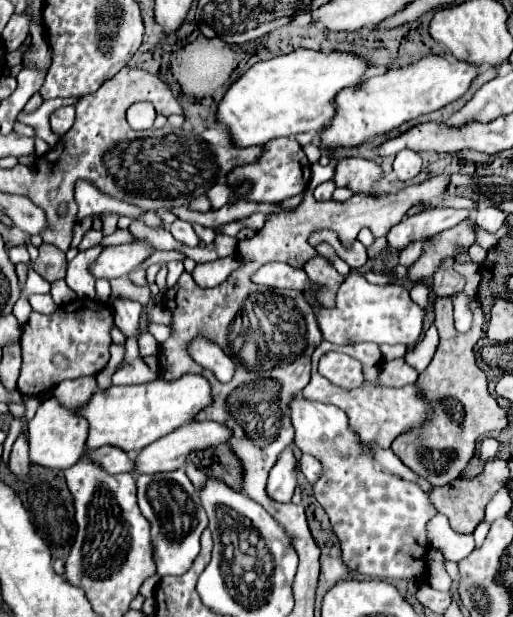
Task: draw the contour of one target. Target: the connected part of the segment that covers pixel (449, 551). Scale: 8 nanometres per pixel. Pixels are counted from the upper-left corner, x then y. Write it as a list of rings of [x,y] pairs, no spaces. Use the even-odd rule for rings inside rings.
[[[437,513],[427,523],[427,538],[431,549],[440,549],[448,561],[462,561],[474,549],[474,535],[462,535],[447,531],[450,527],[447,517]]]

